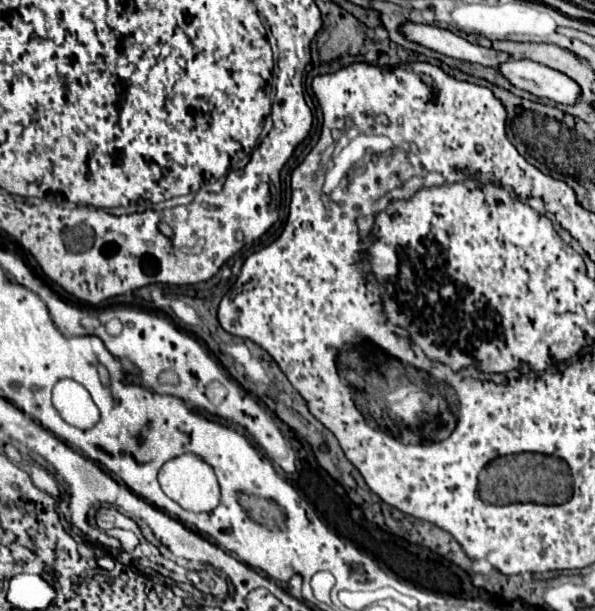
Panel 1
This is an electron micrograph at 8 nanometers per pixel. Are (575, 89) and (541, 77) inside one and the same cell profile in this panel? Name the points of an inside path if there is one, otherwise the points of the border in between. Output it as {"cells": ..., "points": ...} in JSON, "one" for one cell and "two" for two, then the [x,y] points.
{"cells":"one","points":[[557,82]]}

